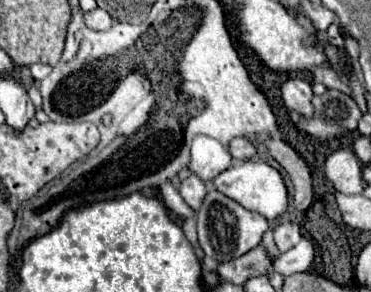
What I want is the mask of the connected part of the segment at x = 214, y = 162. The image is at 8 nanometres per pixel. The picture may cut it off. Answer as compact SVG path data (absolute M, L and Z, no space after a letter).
M195 136L191 144L191 162L189 170L197 174L203 182L211 182L219 172L231 166L229 150L209 136Z

